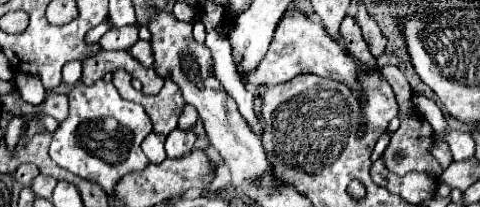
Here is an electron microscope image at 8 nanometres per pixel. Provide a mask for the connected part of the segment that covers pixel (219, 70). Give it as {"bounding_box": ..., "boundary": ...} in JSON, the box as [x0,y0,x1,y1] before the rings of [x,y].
{"bounding_box":[206,30,262,134],"boundary":[[[210,30],[206,36],[206,46],[212,52],[212,70],[214,78],[222,84],[222,88],[236,100],[238,110],[256,134],[262,133],[262,124],[254,112],[254,96],[250,90],[246,90],[236,64],[232,60],[232,46],[228,42],[228,36],[222,36],[216,30]]]}

